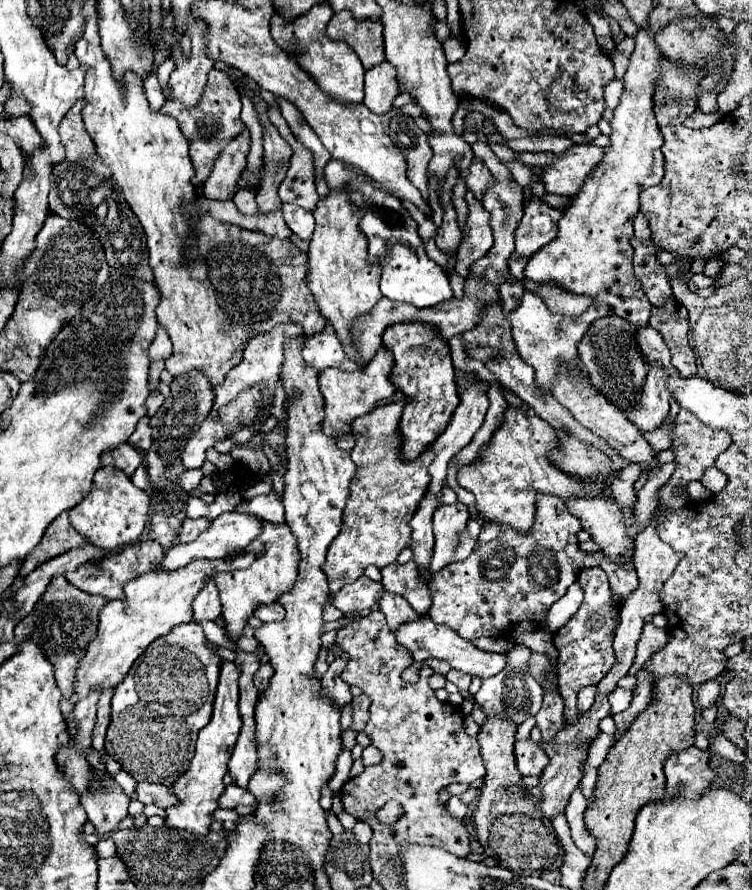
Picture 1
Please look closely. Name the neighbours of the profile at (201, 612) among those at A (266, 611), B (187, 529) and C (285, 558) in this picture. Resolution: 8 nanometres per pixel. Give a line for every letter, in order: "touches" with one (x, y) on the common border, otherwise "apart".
A: apart
B: apart
C: touches (219, 595)

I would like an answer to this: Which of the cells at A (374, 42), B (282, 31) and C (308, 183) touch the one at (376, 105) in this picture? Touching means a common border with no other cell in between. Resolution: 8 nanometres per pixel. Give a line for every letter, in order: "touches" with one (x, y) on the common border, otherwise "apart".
A: touches (375, 64)
B: touches (363, 86)
C: apart

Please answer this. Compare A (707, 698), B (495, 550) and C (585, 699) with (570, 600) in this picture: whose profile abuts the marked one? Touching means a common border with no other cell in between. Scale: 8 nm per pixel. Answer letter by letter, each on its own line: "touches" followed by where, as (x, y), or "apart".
A: apart
B: touches (555, 602)
C: apart

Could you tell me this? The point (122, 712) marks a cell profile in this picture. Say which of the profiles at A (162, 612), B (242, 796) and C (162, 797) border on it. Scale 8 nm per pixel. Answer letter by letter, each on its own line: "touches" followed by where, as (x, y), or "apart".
A: touches (146, 648)
B: apart
C: touches (155, 783)

